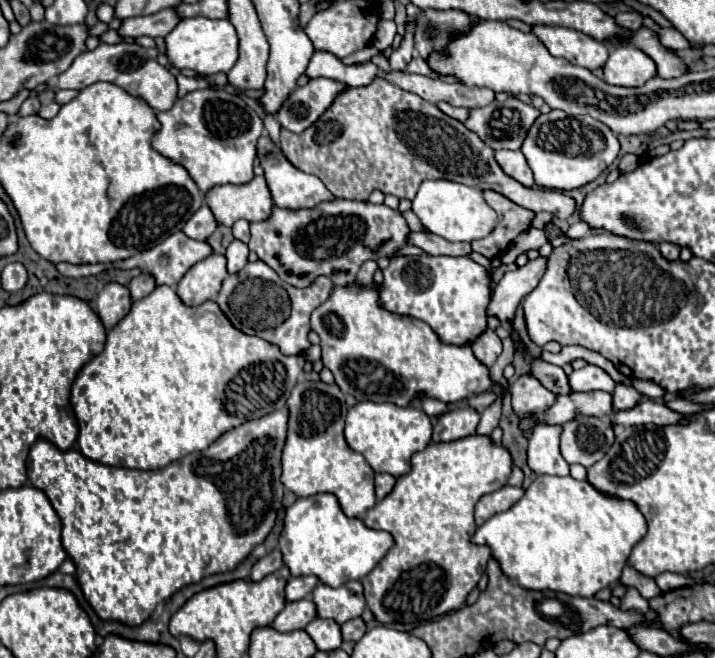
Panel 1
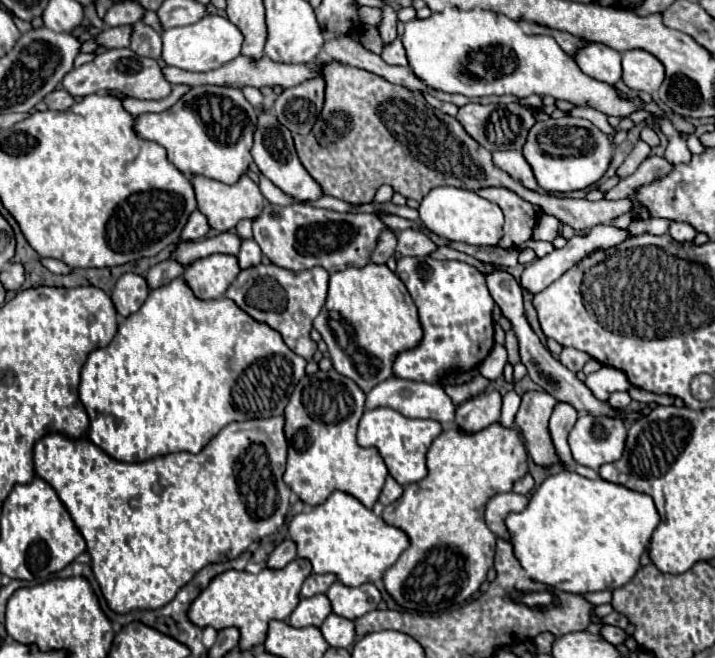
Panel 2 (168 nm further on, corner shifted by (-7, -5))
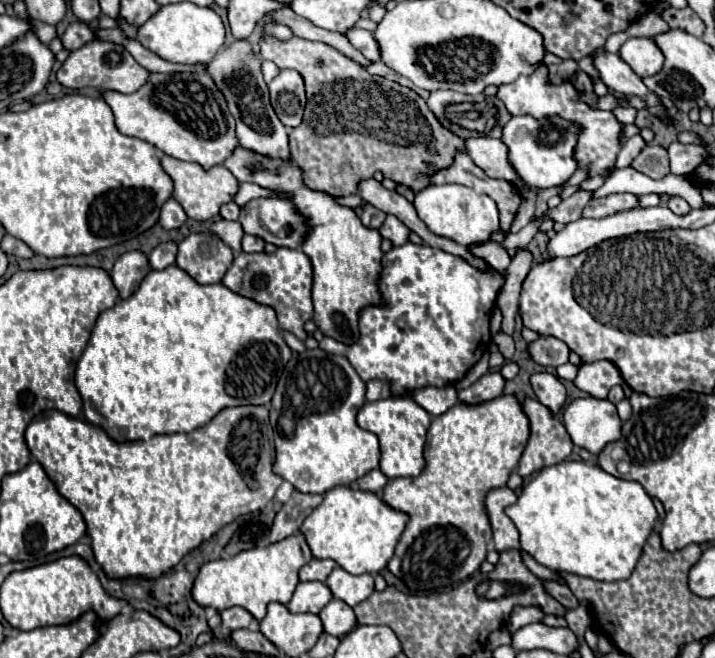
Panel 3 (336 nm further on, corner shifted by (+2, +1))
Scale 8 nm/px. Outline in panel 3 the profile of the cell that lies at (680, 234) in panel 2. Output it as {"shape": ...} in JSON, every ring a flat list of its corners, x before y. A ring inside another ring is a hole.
{"shape":[[671,197,669,203,667,203,667,207,669,207,675,215,679,215,679,217,683,217,683,215,687,215,687,213,691,211,691,207,687,205,687,201,681,199,681,197]]}

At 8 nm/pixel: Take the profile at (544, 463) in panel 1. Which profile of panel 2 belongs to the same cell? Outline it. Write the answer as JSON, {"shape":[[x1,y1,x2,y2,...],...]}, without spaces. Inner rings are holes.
{"shape":[[562,401,556,403,552,417,550,417,550,435,552,435,552,441,554,441,556,453,560,457,560,463,566,469,572,469,572,461,574,461,566,437,568,437,570,429,574,427,576,419,578,419,578,411,570,403,562,403]]}

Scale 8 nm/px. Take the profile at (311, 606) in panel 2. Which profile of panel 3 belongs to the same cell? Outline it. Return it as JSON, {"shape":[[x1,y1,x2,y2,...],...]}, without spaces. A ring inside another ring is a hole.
{"shape":[[299,583,287,609,291,613,319,613,331,599,333,595,325,583]]}

